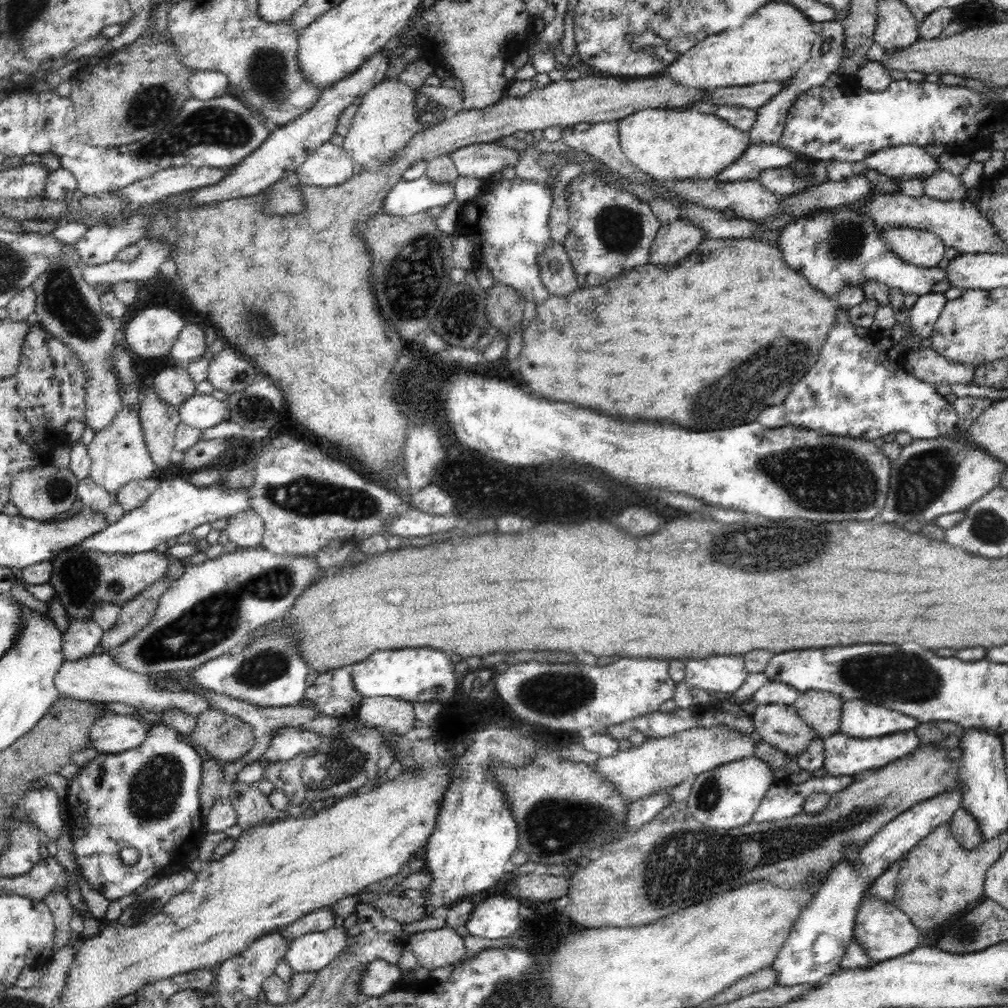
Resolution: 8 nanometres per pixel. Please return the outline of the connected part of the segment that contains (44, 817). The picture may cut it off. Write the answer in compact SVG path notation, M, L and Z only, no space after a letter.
M50 786L41 790L34 788L22 800L24 812L30 817L31 822L46 834L48 842L57 842L62 825L66 823L62 810L63 803L60 801Z

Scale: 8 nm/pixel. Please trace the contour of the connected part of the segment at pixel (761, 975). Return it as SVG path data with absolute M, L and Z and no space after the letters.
M768 966L737 980L732 986L729 986L726 990L719 992L716 996L707 1000L705 1005L713 1007L733 1003L739 998L766 990L776 984L777 976L775 968Z

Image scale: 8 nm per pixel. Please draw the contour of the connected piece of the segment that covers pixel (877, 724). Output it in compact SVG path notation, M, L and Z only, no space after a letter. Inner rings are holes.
M862 700L844 701L839 732L856 738L876 738L915 729L920 722L902 712Z

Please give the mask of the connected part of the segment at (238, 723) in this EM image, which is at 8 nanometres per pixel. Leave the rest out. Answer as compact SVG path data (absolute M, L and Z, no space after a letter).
M209 709L202 712L197 718L197 724L194 730L190 732L190 740L193 746L204 746L207 754L213 756L215 760L235 761L244 756L256 744L251 726L246 722L232 716L226 712Z

